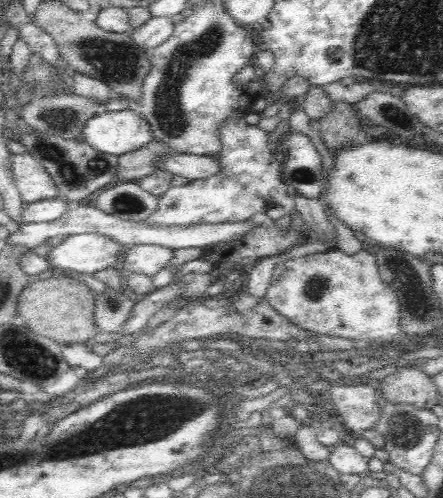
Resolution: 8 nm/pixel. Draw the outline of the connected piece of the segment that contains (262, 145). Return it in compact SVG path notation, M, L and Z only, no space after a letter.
M238 116L224 118L218 122L218 139L221 146L221 171L214 176L190 181L182 186L173 186L156 206L150 216L144 218L146 225L171 227L171 226L196 226L197 224L218 224L222 222L234 222L236 220L248 220L256 212L264 212L273 221L290 215L295 210L295 200L287 194L287 186L280 181L279 172L281 160L273 151L273 146L268 143L267 132L256 127L250 117Z

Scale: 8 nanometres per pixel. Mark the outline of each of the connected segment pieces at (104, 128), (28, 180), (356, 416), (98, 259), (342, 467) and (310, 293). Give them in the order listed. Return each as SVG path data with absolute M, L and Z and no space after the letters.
M124 109L97 114L84 122L82 137L95 151L122 156L153 140L148 123L141 115Z
M30 153L13 156L12 174L25 205L57 198L55 182L40 164L39 159Z
M366 383L329 387L329 394L340 421L353 436L375 427L381 408L376 404L378 392Z
M77 234L64 239L45 257L50 269L94 275L98 270L113 268L125 251L104 235Z
M351 440L335 444L327 462L337 471L338 476L342 474L354 474L362 478L369 474L367 470L368 459L361 456L354 449Z
M364 248L352 256L340 249L330 249L277 264L265 300L290 322L318 334L342 336L348 340L370 340L380 344L391 342L401 331L399 295L384 282L376 266L376 258Z

